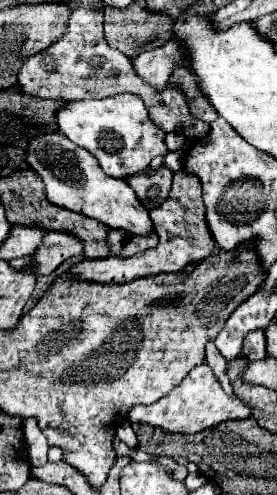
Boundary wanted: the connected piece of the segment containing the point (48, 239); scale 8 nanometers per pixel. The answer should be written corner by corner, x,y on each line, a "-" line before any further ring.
48,232
42,240
42,244
32,254
34,266
26,272
32,272
36,276
52,274
64,260
82,254
80,240
72,240
72,236
64,236
64,232

